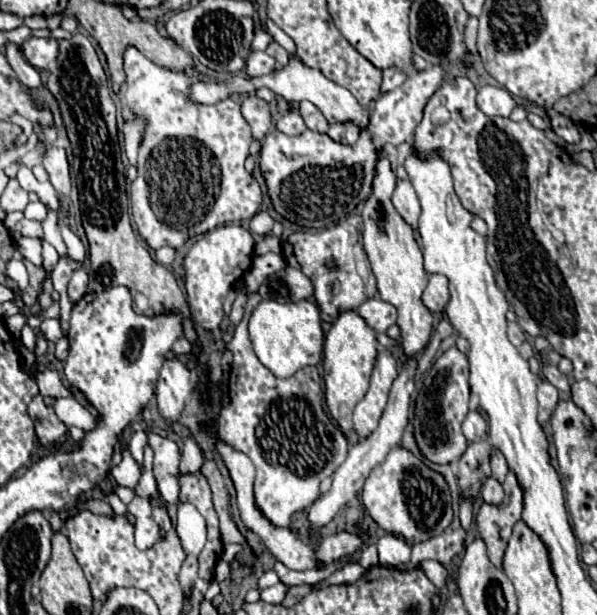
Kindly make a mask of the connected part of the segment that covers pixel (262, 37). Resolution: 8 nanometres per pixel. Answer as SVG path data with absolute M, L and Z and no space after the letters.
M257 20L257 24L255 24L255 40L253 40L253 46L257 46L257 48L267 48L271 42L273 42L271 32L265 30L265 28L259 24L259 20Z

